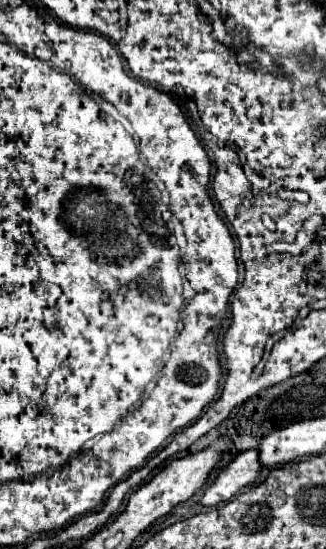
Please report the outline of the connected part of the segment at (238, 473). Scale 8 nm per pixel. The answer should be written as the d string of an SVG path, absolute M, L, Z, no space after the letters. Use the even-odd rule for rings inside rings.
M258 449L242 451L228 467L220 471L216 481L206 489L202 497L202 505L218 505L228 501L246 485L254 483L262 471L262 463L258 461Z

